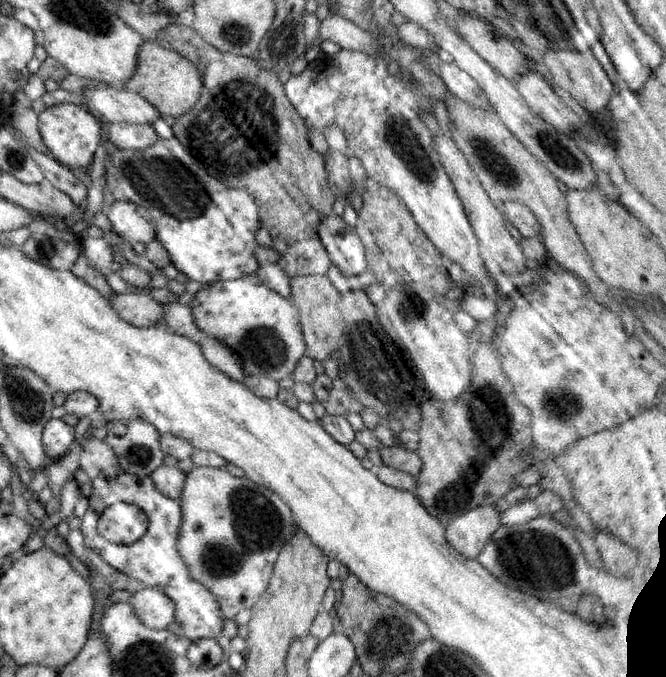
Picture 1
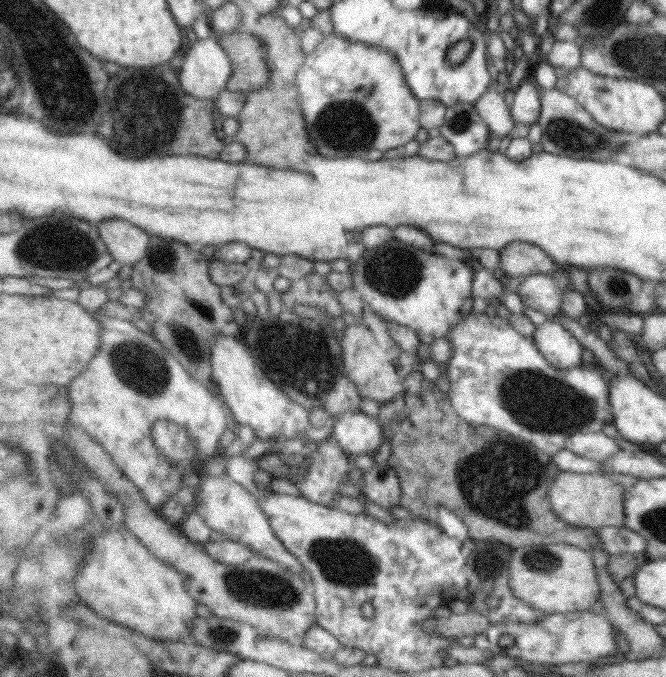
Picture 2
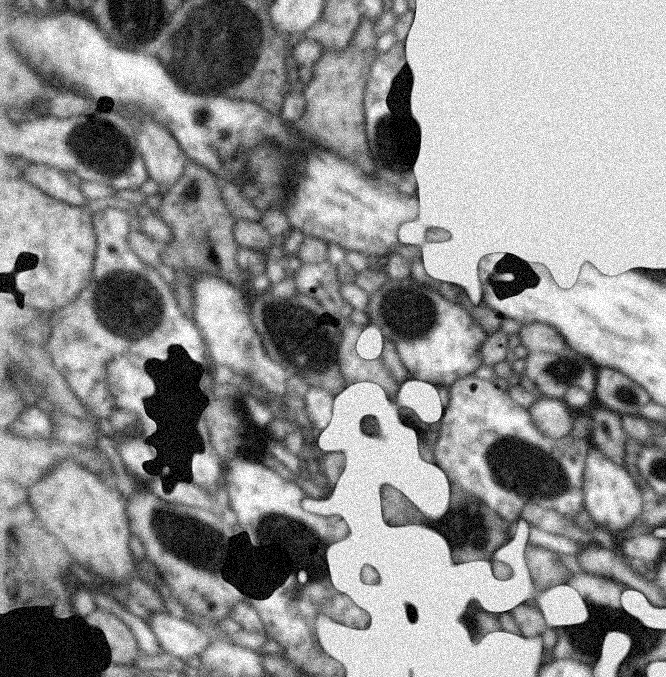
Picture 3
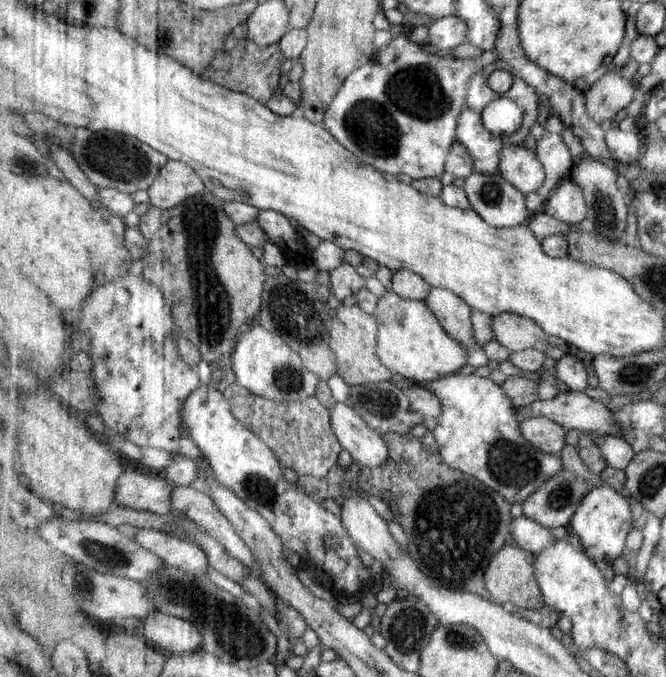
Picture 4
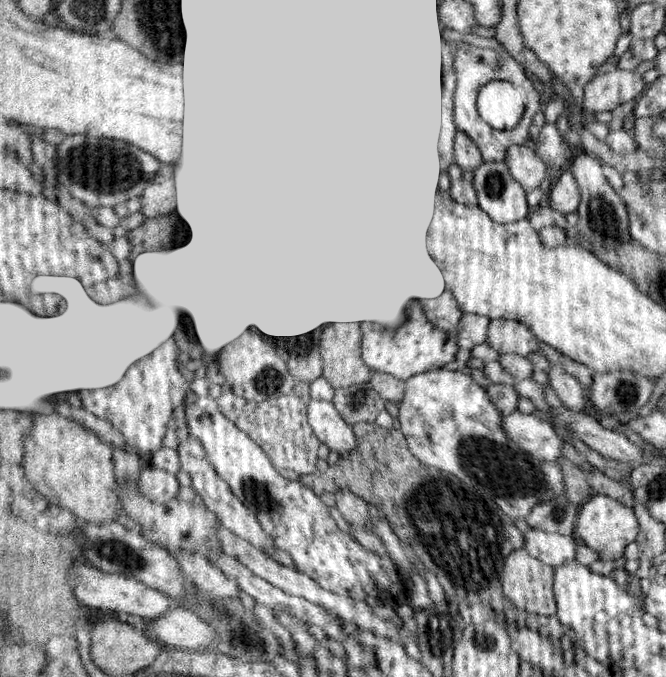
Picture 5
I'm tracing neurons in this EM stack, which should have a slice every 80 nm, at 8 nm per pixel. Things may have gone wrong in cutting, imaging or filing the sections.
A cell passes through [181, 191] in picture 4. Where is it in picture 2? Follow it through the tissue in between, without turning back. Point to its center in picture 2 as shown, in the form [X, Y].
[129, 244]

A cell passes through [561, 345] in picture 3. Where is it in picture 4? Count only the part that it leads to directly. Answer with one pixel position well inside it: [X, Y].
[516, 332]

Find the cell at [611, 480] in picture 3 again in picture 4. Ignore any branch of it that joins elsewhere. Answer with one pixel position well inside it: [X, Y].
[604, 521]

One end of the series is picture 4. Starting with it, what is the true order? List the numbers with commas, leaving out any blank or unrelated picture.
4, 5, 1, 2, 3

